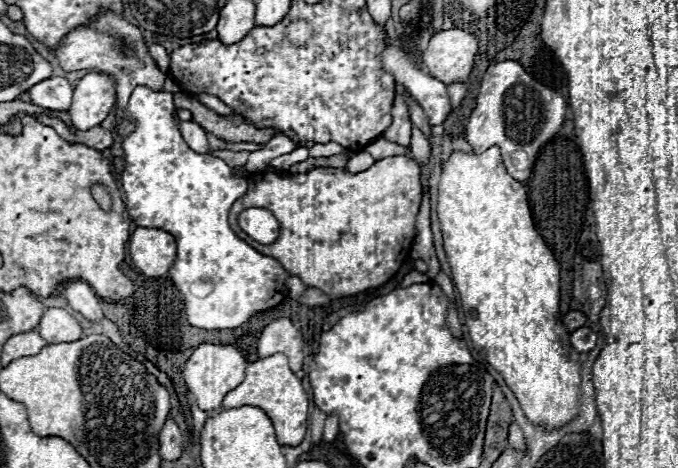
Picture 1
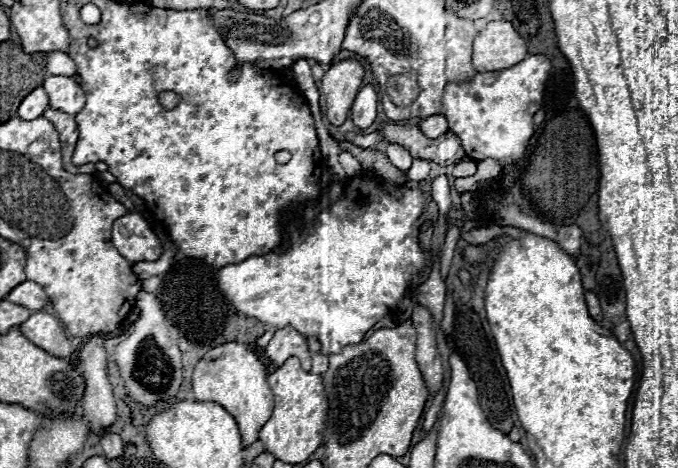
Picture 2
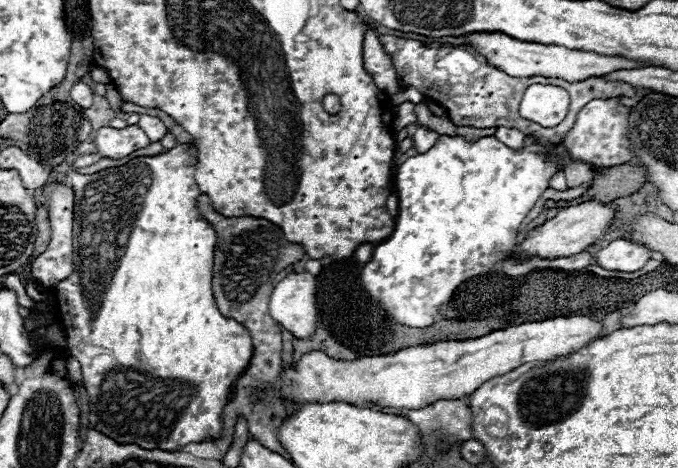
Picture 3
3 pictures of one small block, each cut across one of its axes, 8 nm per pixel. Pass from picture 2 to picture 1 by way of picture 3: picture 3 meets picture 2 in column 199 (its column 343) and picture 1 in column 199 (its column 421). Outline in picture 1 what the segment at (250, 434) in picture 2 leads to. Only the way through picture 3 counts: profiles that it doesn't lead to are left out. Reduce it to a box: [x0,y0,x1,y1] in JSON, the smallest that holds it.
[184,344,248,410]

